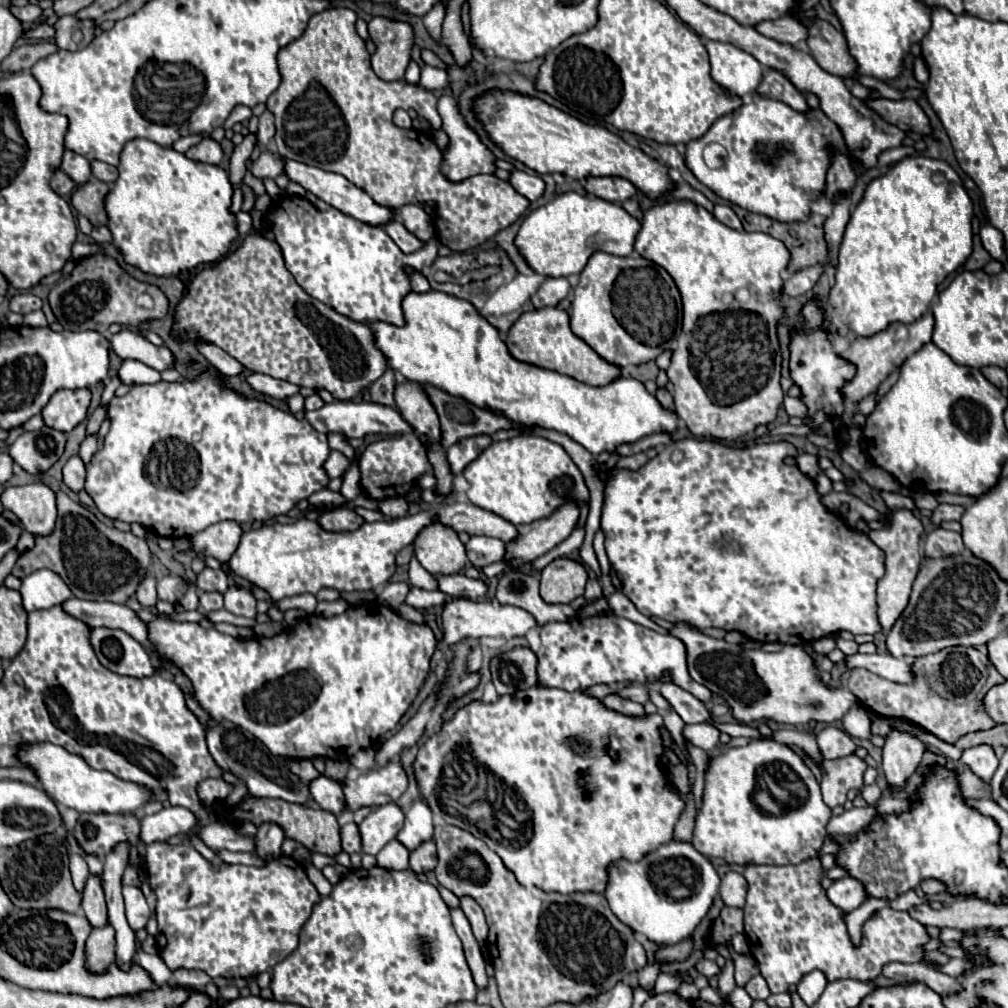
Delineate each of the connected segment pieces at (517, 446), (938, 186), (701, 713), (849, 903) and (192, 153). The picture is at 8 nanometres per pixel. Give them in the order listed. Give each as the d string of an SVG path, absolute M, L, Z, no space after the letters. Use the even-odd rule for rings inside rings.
M516 436L492 442L464 468L470 488L466 496L472 504L490 510L512 524L526 524L550 516L566 500L588 502L588 488L566 450L546 438Z
M908 156L896 162L884 176L874 178L850 214L836 266L836 284L830 290L830 322L840 336L854 332L872 336L890 322L916 322L938 294L938 286L948 274L958 270L972 252L972 200L966 194L960 176L942 160L926 156Z
M662 684L660 692L686 724L698 724L698 722L710 720L710 712L708 712L706 704L702 700L698 700L696 696L692 696L690 692L682 690L680 686Z
M850 876L842 878L842 880L836 880L826 890L826 896L842 912L850 912L866 900L866 896L862 896L862 884L858 884L858 880L850 880Z
M202 138L200 144L192 146L186 156L190 156L190 160L198 160L198 162L206 162L206 164L218 164L222 160L222 148L216 140Z

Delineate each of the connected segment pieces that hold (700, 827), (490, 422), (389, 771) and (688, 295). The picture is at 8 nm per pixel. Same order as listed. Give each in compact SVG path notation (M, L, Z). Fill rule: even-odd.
M774 740L750 742L742 748L730 748L710 758L706 768L706 786L704 786L704 804L696 818L692 844L706 858L724 858L730 864L800 864L802 860L814 858L822 848L826 838L826 824L832 816L832 810L824 804L820 786L810 772L810 768L786 746ZM770 764L786 764L792 770L798 770L798 780L804 784L806 794L798 800L804 800L794 810L782 814L768 814L756 802L756 778L758 768Z
M422 386L426 396L430 398L442 426L442 436L444 436L444 446L448 448L450 444L456 444L458 440L466 436L478 436L478 434L494 434L500 428L514 426L510 420L506 420L500 414L492 414L488 410L480 410L478 406L450 396L448 392L442 392L440 388L434 386Z
M386 764L382 768L368 770L354 780L344 780L346 810L356 812L364 806L376 808L400 798L408 786L408 778L400 764Z
M670 200L670 202L664 202L664 204L654 204L652 208L648 208L640 220L642 228L636 236L636 242L634 242L634 250L662 266L676 282L680 294L682 294L682 300L684 300L684 310L682 310L682 332L680 336L674 340L672 348L674 348L674 356L672 356L672 362L670 362L670 368L666 370L668 372L668 378L672 380L674 384L674 404L676 404L676 414L686 422L688 430L696 436L696 438L706 438L706 440L720 440L720 442L732 442L752 430L756 430L756 426L760 424L770 424L774 418L776 418L776 412L782 404L782 388L780 388L780 346L778 346L778 338L776 338L776 322L780 320L782 316L782 308L776 300L780 288L782 288L782 278L780 278L780 272L786 268L788 264L788 258L790 254L786 252L786 246L764 234L764 232L738 232L738 230L732 230L728 226L724 226L722 222L718 222L706 208L702 206L696 206L694 202L688 202L688 200Z

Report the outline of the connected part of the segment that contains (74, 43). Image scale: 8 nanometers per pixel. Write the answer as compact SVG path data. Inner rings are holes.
M62 16L56 22L56 44L64 50L82 50L94 38L94 20L80 20L76 16Z

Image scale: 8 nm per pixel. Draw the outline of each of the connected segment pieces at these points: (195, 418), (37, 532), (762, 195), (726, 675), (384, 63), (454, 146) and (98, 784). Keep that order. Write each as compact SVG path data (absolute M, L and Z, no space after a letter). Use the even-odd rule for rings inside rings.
M208 366L206 370L202 370L198 374L196 380L184 380L184 382L156 382L152 386L140 386L140 388L132 388L126 396L112 400L108 406L108 414L110 414L110 430L104 438L102 448L94 454L94 458L90 460L90 464L86 466L86 492L92 496L92 500L96 502L98 510L108 516L108 518L118 518L122 522L138 522L144 528L154 530L154 534L164 536L164 538L190 538L196 532L206 530L208 526L222 522L222 520L234 520L238 524L244 522L268 522L276 516L288 514L300 500L312 496L316 490L322 490L328 486L330 478L324 470L324 462L330 456L330 446L328 446L328 438L326 434L316 432L314 428L310 428L310 422L306 418L298 420L290 410L282 410L276 408L272 404L268 404L266 400L258 400L258 398L246 398L244 394L228 388L224 384L224 378L212 368Z
M46 484L10 486L2 494L6 510L14 512L26 532L34 536L50 536L56 526L56 494Z
M752 96L738 110L718 118L702 138L688 142L684 160L692 174L720 198L778 222L794 222L810 216L808 204L820 198L824 190L826 164L830 164L826 144L834 144L834 148L846 154L846 144L838 132L838 126L820 110L810 110L806 116L802 116L778 100ZM712 142L718 142L728 150L722 166L714 170L708 168L702 158L702 150ZM758 144L772 146L776 158L760 156L756 152Z
M676 622L670 634L680 638L688 652L690 676L718 694L732 710L732 716L742 724L760 720L774 720L780 724L808 724L808 722L836 722L858 704L848 688L832 688L822 682L816 660L804 646L784 646L780 652L746 650L726 640L716 640L702 634L698 628Z
M372 18L368 22L370 38L376 44L376 52L372 54L372 70L382 80L402 80L406 66L410 62L410 48L412 48L412 28L404 22L394 22L386 18Z
M442 96L438 100L438 114L442 116L442 130L450 136L450 144L444 150L442 172L452 182L462 182L466 176L474 174L492 174L494 172L494 156L492 152L478 140L478 136L464 124L464 118L456 110L456 102L452 96Z
M34 744L24 746L18 754L18 758L34 768L34 772L40 778L40 784L50 796L78 812L90 812L90 814L128 814L134 812L148 802L152 802L152 790L134 782L126 782L116 778L110 772L100 772L90 768L80 756L66 752L62 746L56 744Z

